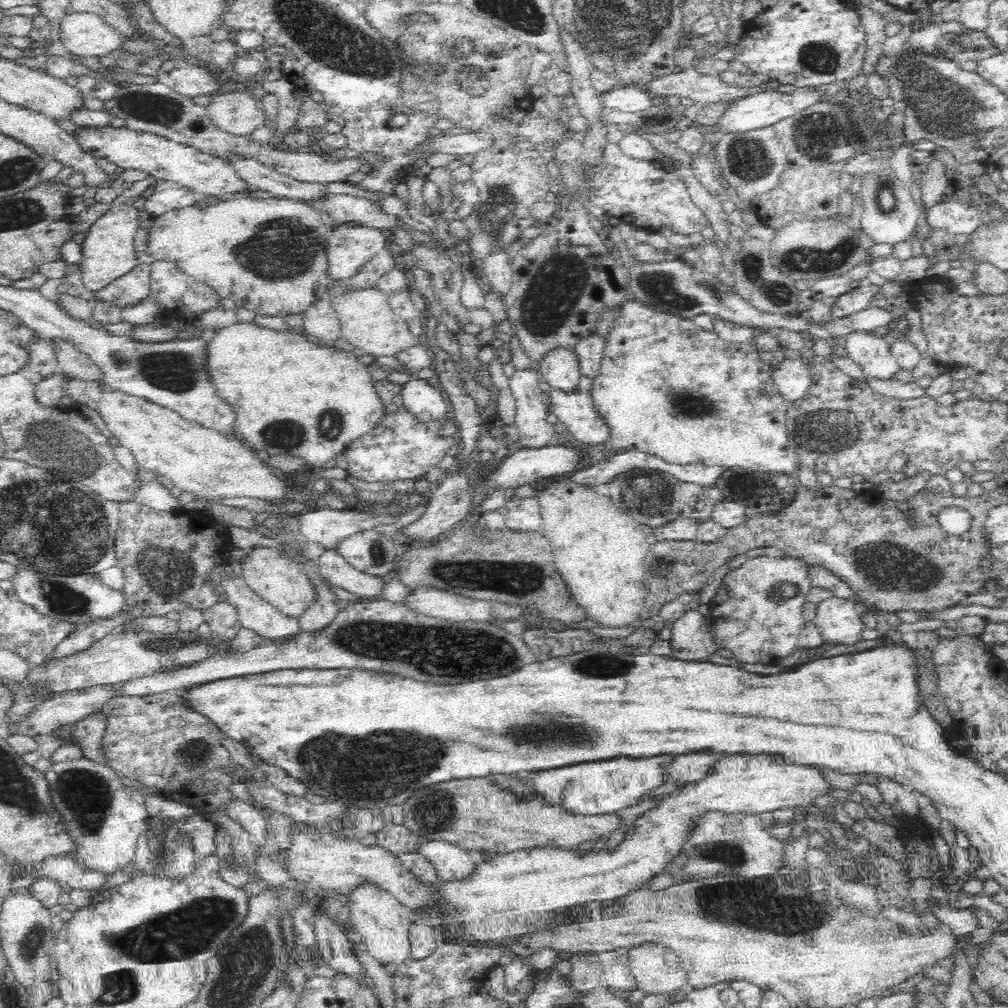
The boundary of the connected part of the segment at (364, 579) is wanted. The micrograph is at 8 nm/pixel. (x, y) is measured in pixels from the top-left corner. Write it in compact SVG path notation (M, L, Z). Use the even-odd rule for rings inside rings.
M328 549L319 558L320 575L331 585L356 594L363 601L380 600L388 578L369 576L355 570L337 550Z

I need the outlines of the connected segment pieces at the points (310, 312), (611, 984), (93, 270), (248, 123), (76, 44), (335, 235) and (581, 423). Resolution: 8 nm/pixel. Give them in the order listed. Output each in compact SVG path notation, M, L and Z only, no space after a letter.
M324 297L316 302L303 314L304 324L308 334L316 336L324 344L336 342L342 336L342 325L332 304Z
M614 950L598 954L601 964L601 985L616 991L633 992L637 990L631 972L628 951Z
M153 176L133 182L124 187L124 192L111 202L112 208L101 216L88 230L81 245L81 262L79 268L82 272L82 282L88 290L96 294L117 278L128 274L133 266L137 265L134 236L139 228L139 212L133 206L140 194L158 182Z
M220 92L212 97L207 105L208 115L220 130L246 136L262 126L269 126L258 98L242 92Z
M73 13L64 16L60 24L60 39L68 53L78 57L100 57L120 48L123 36L100 16L93 13Z
M358 224L335 225L325 244L331 281L346 281L391 244L389 232Z
M581 376L576 390L564 393L551 389L547 394L552 419L560 420L576 442L604 445L610 440L610 427L606 419L595 410L592 402L593 379Z

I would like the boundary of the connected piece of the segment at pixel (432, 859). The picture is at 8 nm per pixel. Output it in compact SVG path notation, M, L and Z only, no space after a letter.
M426 841L417 848L421 854L436 869L437 878L456 880L468 876L476 866L470 854L457 846L444 841Z

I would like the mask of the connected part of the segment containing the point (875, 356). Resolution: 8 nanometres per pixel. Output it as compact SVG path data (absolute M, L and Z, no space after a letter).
M854 332L845 341L848 358L862 370L863 376L890 380L901 369L883 338L867 332Z

